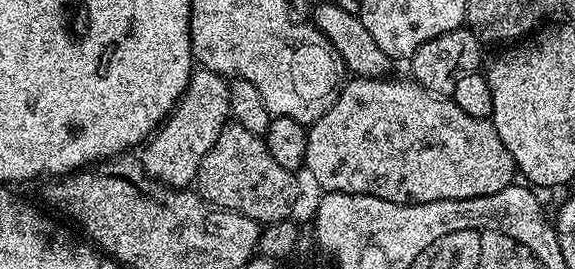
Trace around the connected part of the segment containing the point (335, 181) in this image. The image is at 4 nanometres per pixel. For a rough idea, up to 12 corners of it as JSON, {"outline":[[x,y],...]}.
{"outline":[[348,78],[310,124],[324,187],[413,204],[512,186],[490,119]]}

